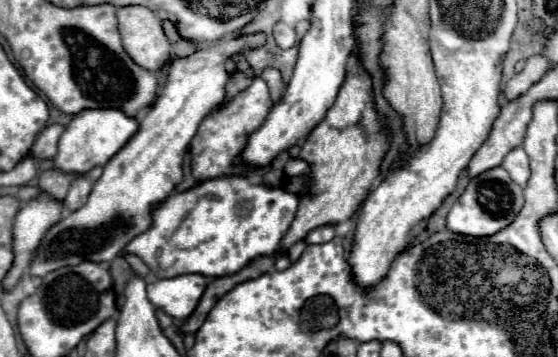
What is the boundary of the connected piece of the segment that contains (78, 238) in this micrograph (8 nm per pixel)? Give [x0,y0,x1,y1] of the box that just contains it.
[31,32,267,278]

